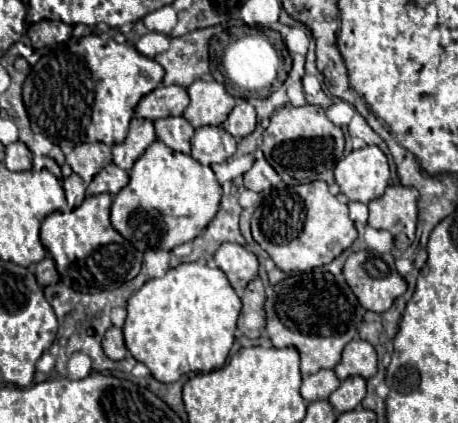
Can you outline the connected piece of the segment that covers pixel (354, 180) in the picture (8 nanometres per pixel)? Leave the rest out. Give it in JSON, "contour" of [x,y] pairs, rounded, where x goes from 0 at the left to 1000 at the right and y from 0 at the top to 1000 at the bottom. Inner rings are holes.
{"contour":[[[823,345],[771,355],[731,392],[731,430],[762,473],[806,482],[836,463],[852,430],[845,369]]]}

